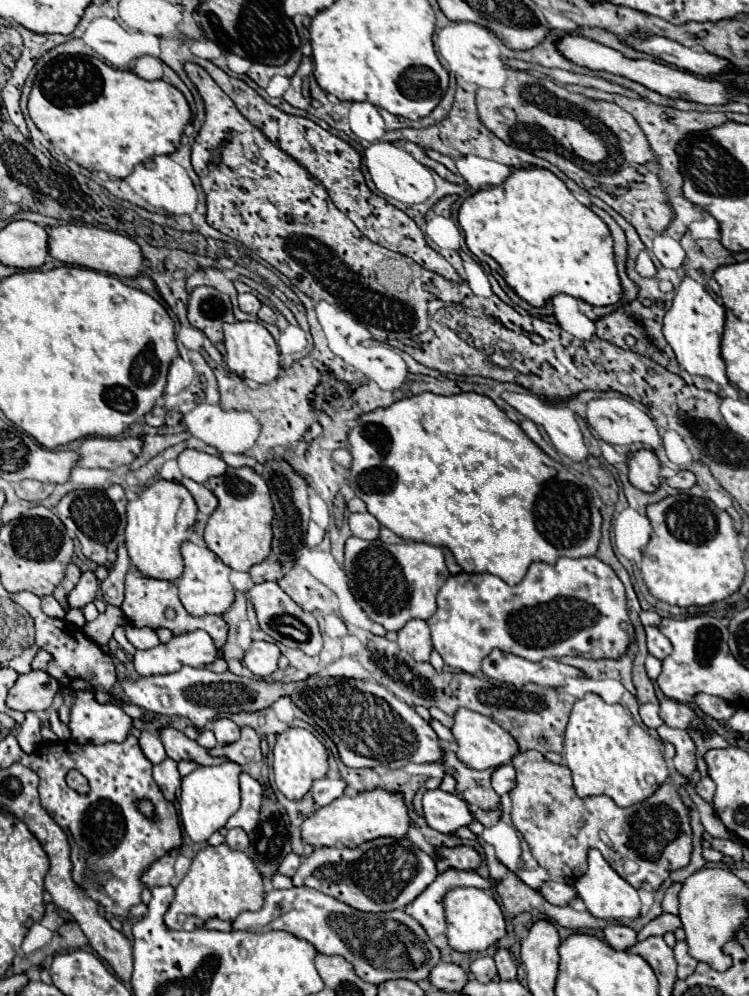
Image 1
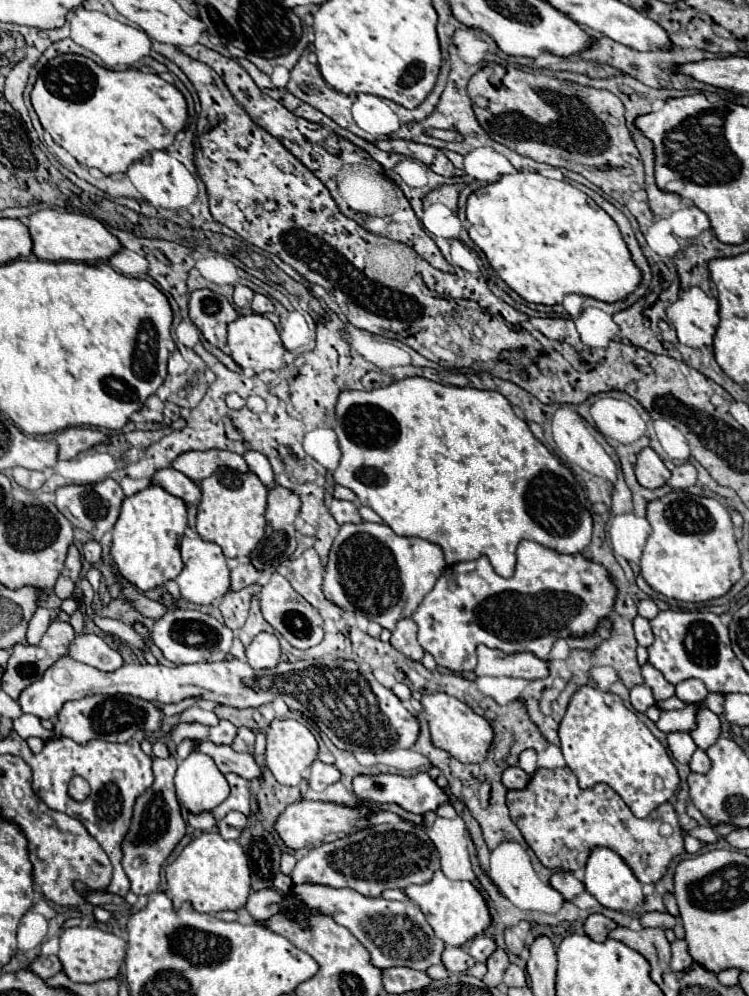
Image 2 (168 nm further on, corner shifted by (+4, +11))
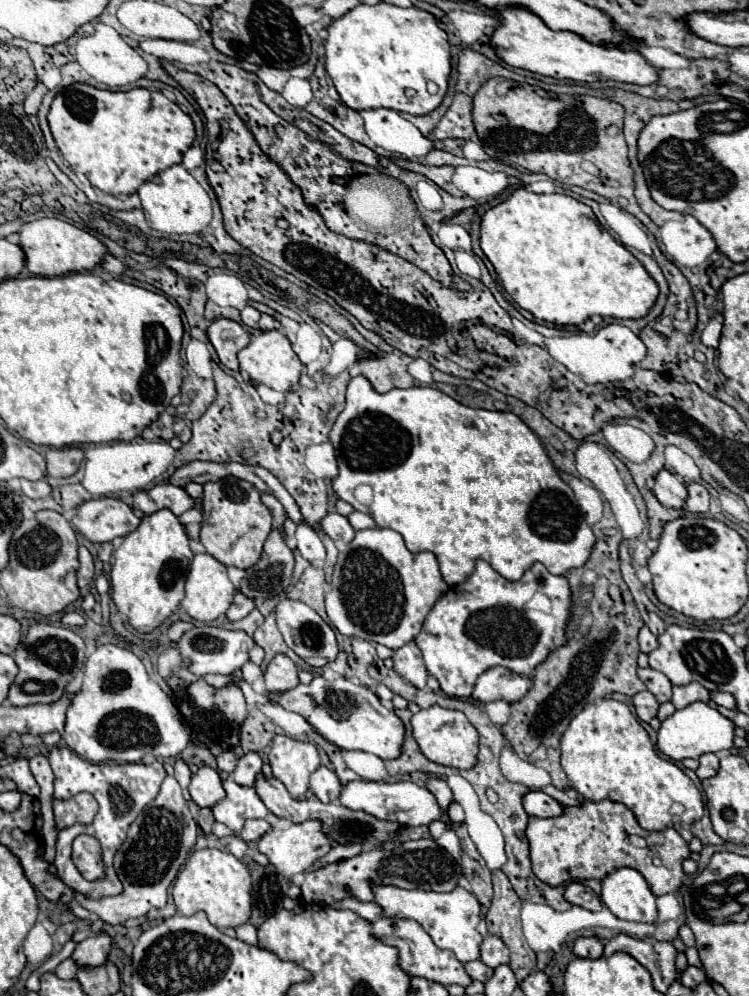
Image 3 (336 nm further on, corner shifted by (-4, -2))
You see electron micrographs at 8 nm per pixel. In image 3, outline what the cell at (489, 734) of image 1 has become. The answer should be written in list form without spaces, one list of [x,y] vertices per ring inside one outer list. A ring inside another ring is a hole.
[[[432,706],[420,710],[412,716],[412,732],[420,744],[422,754],[442,766],[452,766],[458,770],[472,770],[478,760],[478,732],[468,722],[460,710],[448,710],[442,706]]]

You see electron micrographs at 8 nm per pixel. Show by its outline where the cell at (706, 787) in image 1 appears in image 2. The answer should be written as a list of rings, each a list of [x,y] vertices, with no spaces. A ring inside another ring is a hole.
[[[702,749],[694,751],[694,755],[692,755],[688,765],[690,765],[690,769],[694,773],[708,773],[710,771],[710,759],[708,759],[708,755]]]

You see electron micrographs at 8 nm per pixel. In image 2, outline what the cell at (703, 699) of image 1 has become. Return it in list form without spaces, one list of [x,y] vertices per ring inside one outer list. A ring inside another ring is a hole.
[[[684,679],[676,685],[676,697],[684,703],[700,703],[706,695],[708,691],[700,679]]]

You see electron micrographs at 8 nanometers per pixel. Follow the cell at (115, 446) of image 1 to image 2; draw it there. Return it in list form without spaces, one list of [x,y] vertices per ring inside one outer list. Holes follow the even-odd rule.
[[[68,427],[56,435],[58,459],[72,459],[78,453],[94,447],[96,443],[108,443],[108,437],[88,427]]]

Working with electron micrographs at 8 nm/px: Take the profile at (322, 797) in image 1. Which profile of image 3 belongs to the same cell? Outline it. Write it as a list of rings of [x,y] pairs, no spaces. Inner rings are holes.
[[[320,766],[310,776],[310,788],[318,796],[318,800],[322,800],[322,802],[332,802],[342,792],[342,784],[340,784],[338,776],[332,770],[328,770],[326,766]]]

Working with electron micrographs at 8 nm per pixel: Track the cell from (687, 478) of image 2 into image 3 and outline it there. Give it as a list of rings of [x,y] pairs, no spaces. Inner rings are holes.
[[[688,484],[688,498],[684,502],[684,510],[696,512],[696,514],[704,514],[708,512],[708,504],[710,504],[710,494],[702,484]]]

